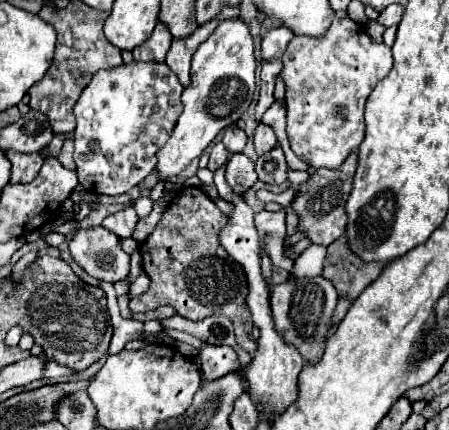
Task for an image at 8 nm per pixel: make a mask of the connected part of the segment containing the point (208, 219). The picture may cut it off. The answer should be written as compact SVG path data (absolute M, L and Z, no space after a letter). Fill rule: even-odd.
M182 188L178 196L170 202L168 210L162 214L154 232L140 246L142 266L144 266L144 272L150 276L150 288L146 294L130 300L130 310L150 312L160 306L174 306L180 316L190 318L190 320L200 320L212 314L228 316L230 322L234 324L238 346L242 346L252 356L256 354L256 340L252 338L254 326L252 326L252 316L248 314L248 304L246 304L248 282L244 278L244 268L236 266L236 262L232 262L232 256L220 246L218 238L220 238L220 230L224 228L224 222L228 222L226 216L218 210L214 200L202 188ZM188 240L194 242L192 248L188 248Z

